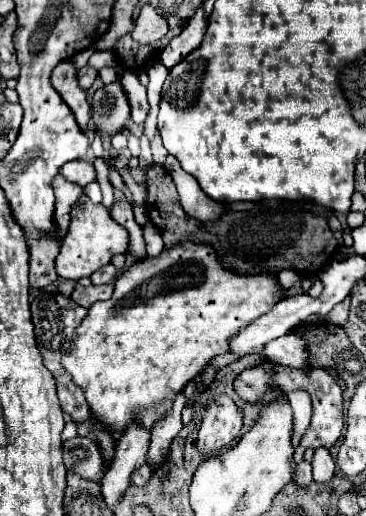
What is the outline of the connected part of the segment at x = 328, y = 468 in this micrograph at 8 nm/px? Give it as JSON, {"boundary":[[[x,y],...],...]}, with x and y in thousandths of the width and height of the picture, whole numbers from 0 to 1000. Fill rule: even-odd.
{"boundary":[[[869,868],[852,891],[852,907],[858,907],[858,930],[869,934],[891,934],[913,922],[913,891],[896,876],[896,868]]]}

